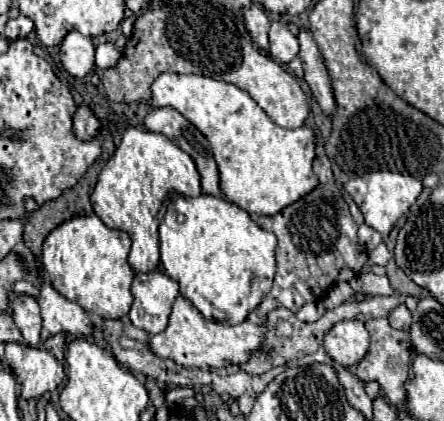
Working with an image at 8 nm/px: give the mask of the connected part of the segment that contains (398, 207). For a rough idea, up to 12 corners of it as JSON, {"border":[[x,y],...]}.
{"border":[[368,172],[344,184],[370,228],[390,236],[422,182]]}

